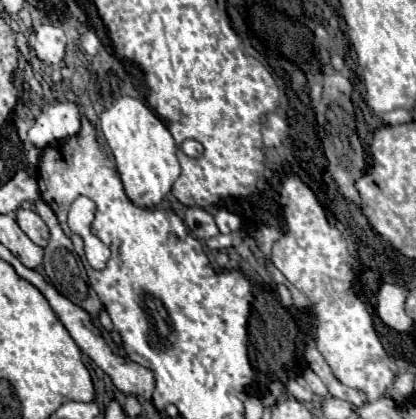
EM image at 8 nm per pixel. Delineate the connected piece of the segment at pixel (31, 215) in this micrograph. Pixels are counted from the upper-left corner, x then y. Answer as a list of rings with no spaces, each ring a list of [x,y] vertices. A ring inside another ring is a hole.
[[[18,209],[16,213],[16,219],[18,219],[18,225],[20,229],[40,247],[46,247],[48,245],[48,239],[50,239],[50,231],[46,227],[46,223],[40,219],[40,215],[32,209]]]

